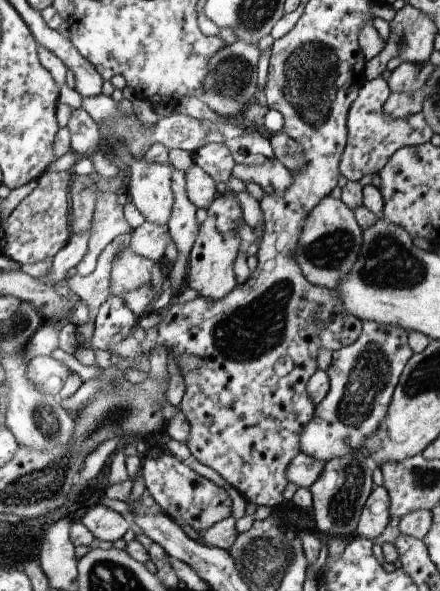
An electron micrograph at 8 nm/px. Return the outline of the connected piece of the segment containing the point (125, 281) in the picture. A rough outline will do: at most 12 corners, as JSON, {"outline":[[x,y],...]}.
{"outline":[[128,244],[110,270],[110,294],[151,282],[154,261]]}

